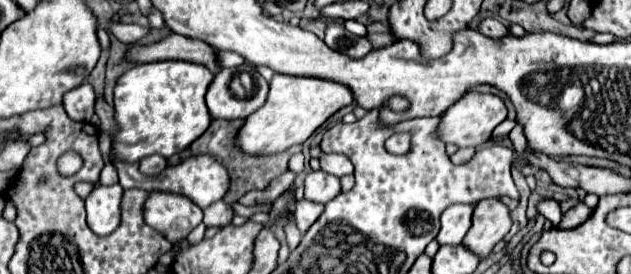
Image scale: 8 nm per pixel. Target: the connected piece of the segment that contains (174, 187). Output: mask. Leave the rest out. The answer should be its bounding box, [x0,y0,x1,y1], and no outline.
[113,155,229,209]

